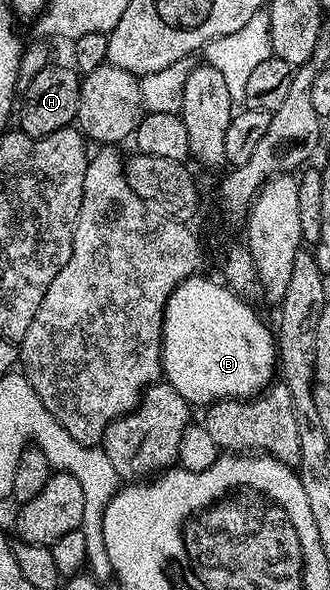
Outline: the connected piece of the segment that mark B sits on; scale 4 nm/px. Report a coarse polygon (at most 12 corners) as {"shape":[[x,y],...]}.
{"shape":[[204,274],[169,296],[164,379],[190,405],[274,383],[274,333]]}

